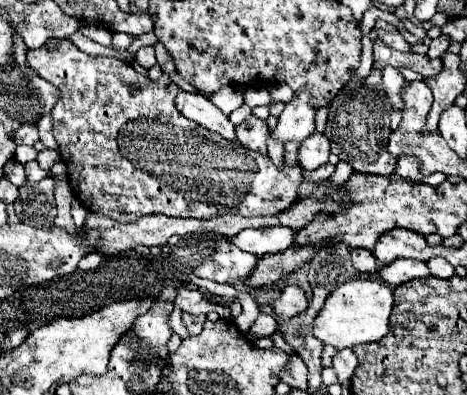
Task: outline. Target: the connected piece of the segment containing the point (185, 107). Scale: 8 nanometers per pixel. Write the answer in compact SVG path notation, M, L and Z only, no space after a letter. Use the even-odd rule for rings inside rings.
M178 91L176 95L176 107L178 111L192 119L194 123L220 133L224 139L234 141L234 125L230 123L230 119L216 107L210 103L208 97L200 95L200 93L190 93L190 91Z

